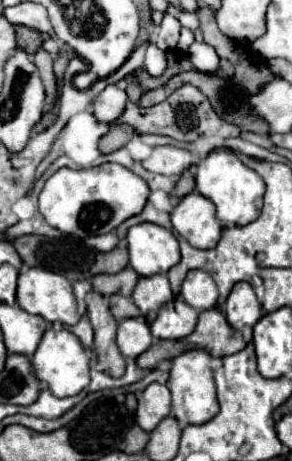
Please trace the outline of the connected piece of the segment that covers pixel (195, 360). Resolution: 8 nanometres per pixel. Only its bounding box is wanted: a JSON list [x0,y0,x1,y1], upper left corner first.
[166,349,218,427]

